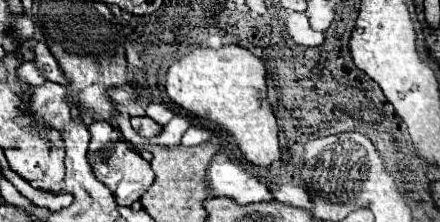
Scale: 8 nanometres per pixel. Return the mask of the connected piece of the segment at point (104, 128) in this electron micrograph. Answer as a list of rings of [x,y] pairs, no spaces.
[[[93,122],[89,126],[91,130],[91,150],[89,152],[89,164],[95,172],[95,178],[99,178],[99,182],[103,182],[111,194],[115,196],[117,204],[119,206],[131,206],[135,200],[139,200],[147,188],[153,184],[153,170],[149,166],[149,162],[145,162],[137,152],[133,152],[123,140],[121,140],[121,134],[119,130],[113,130],[107,122]]]

